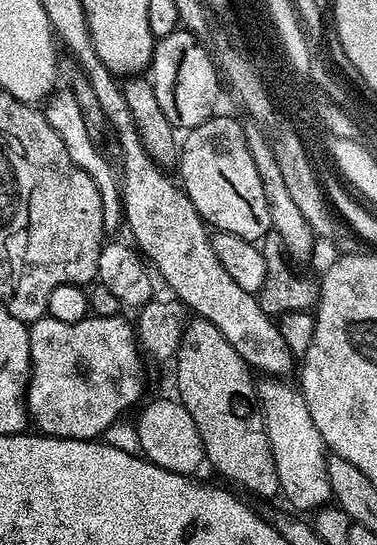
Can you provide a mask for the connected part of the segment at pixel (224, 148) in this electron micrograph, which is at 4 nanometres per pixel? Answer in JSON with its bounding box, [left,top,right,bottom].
[179,113,273,241]

